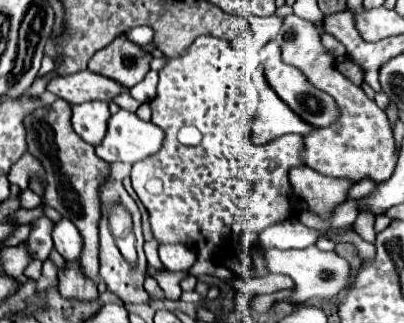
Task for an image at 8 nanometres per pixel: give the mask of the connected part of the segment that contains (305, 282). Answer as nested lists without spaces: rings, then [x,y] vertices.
[[[308,246],[302,250],[278,250],[278,248],[264,248],[262,252],[264,264],[270,274],[286,274],[294,280],[296,288],[288,302],[296,305],[314,298],[314,296],[338,296],[340,290],[344,290],[350,284],[350,266],[344,258],[340,258],[336,252],[322,252],[316,246]]]

